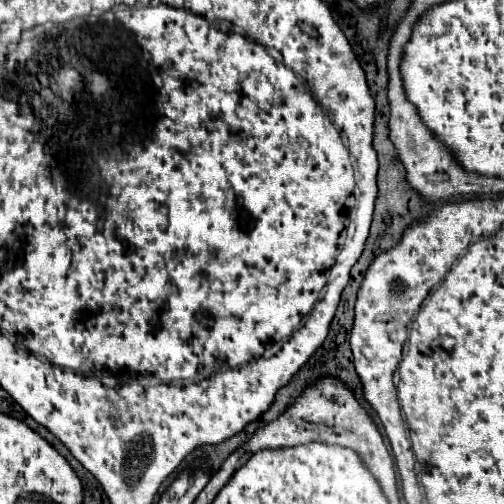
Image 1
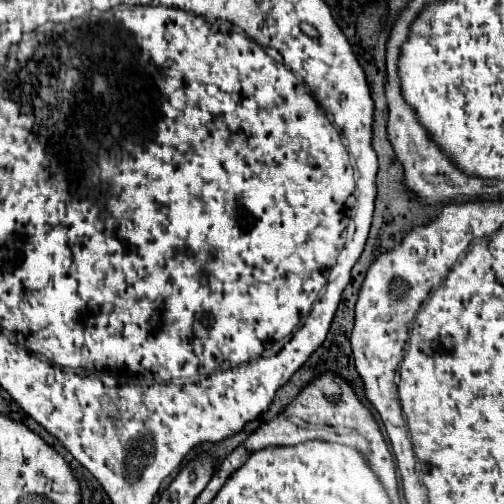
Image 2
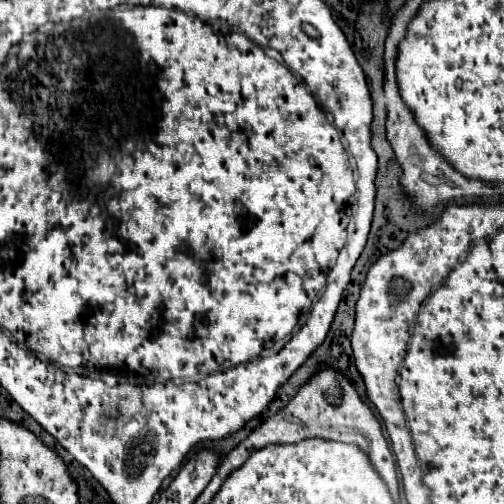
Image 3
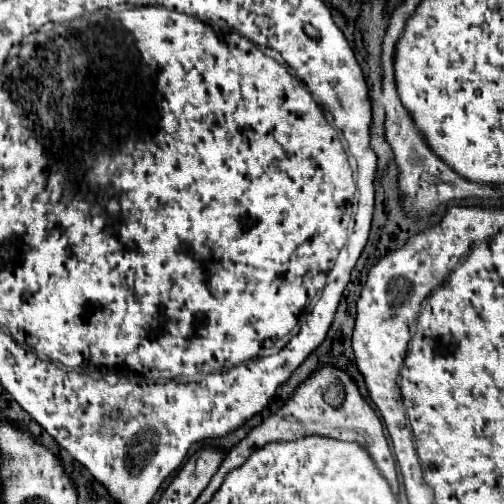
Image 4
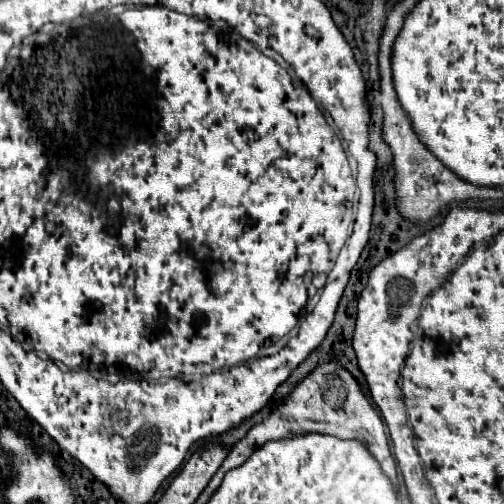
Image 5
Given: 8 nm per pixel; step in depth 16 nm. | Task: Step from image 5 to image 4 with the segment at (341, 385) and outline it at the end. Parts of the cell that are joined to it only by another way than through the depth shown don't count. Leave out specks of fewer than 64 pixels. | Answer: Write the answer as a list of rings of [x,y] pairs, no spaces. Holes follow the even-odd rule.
[[[324,364],[316,368],[286,400],[284,406],[280,406],[276,412],[294,414],[296,418],[296,432],[312,432],[320,436],[332,436],[338,440],[356,440],[368,448],[376,464],[380,464],[380,470],[384,476],[388,476],[388,482],[392,484],[392,490],[398,492],[398,480],[396,480],[396,462],[392,458],[392,452],[388,448],[388,440],[384,434],[384,424],[380,420],[377,411],[370,406],[368,398],[364,398],[358,390],[356,380],[340,366],[336,364]]]

